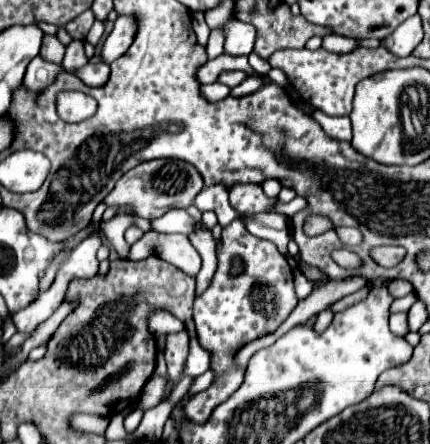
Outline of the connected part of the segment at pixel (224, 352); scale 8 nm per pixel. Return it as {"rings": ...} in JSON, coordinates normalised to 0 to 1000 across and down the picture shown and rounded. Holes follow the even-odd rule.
{"rings":[[[549,412],[535,421],[535,462],[553,475],[553,493],[544,493],[516,520],[516,556],[507,561],[507,606],[488,637],[488,646],[456,669],[451,678],[451,727],[460,768],[474,786],[493,795],[493,831],[507,840],[507,854],[470,885],[456,885],[437,908],[428,930],[442,944],[474,948],[493,921],[530,899],[563,863],[567,831],[544,822],[544,800],[572,773],[595,764],[595,755],[633,750],[688,691],[693,673],[684,660],[679,606],[670,601],[665,583],[651,574],[647,556],[633,543],[600,538],[577,525],[567,493],[609,475],[633,475],[647,457],[647,444],[623,444],[605,417],[595,412]],[[558,583],[567,610],[540,619],[540,592]]]}

